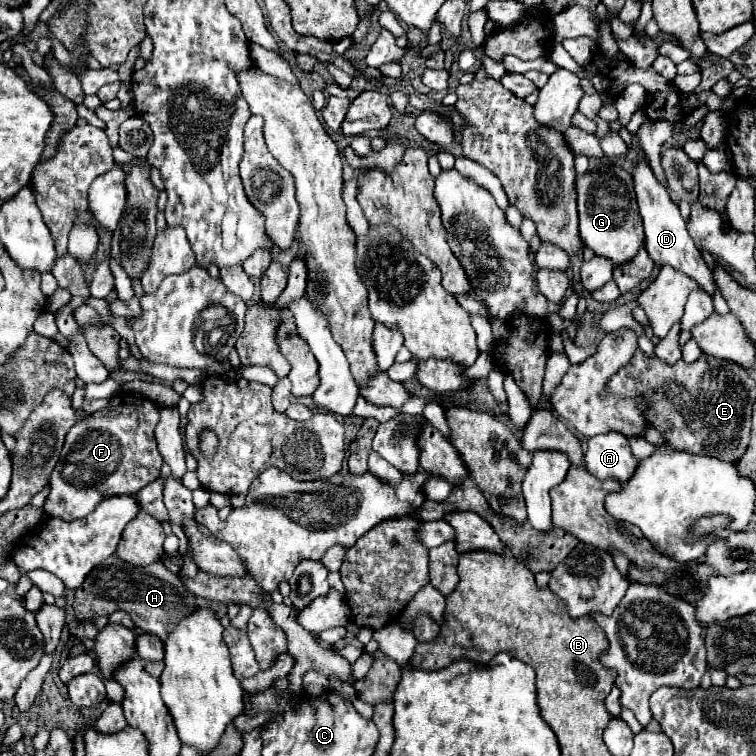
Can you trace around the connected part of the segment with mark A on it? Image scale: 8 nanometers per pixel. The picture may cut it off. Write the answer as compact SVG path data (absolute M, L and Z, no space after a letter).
M616 431L588 439L584 461L586 469L602 481L616 479L626 483L638 467L638 459L630 449L628 439Z

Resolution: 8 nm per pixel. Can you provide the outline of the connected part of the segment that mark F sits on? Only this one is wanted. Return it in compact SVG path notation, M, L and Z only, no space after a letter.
M120 393L110 399L106 409L76 423L68 431L60 459L52 471L44 513L64 521L82 519L94 511L102 499L126 493L136 495L150 479L156 479L164 463L154 443L158 419L160 409L154 407L150 399Z

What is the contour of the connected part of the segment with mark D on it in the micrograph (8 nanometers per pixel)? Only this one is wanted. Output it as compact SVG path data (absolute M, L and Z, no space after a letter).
M638 155L638 161L634 165L634 185L636 185L640 215L644 221L644 235L646 235L644 245L646 245L650 259L657 266L672 265L672 267L684 271L686 275L696 279L704 291L708 291L712 295L714 283L712 283L712 275L708 271L708 265L702 259L702 253L694 247L694 241L686 229L686 221L682 219L678 205L670 199L668 189L658 181L658 177L654 175L654 171L644 155Z

